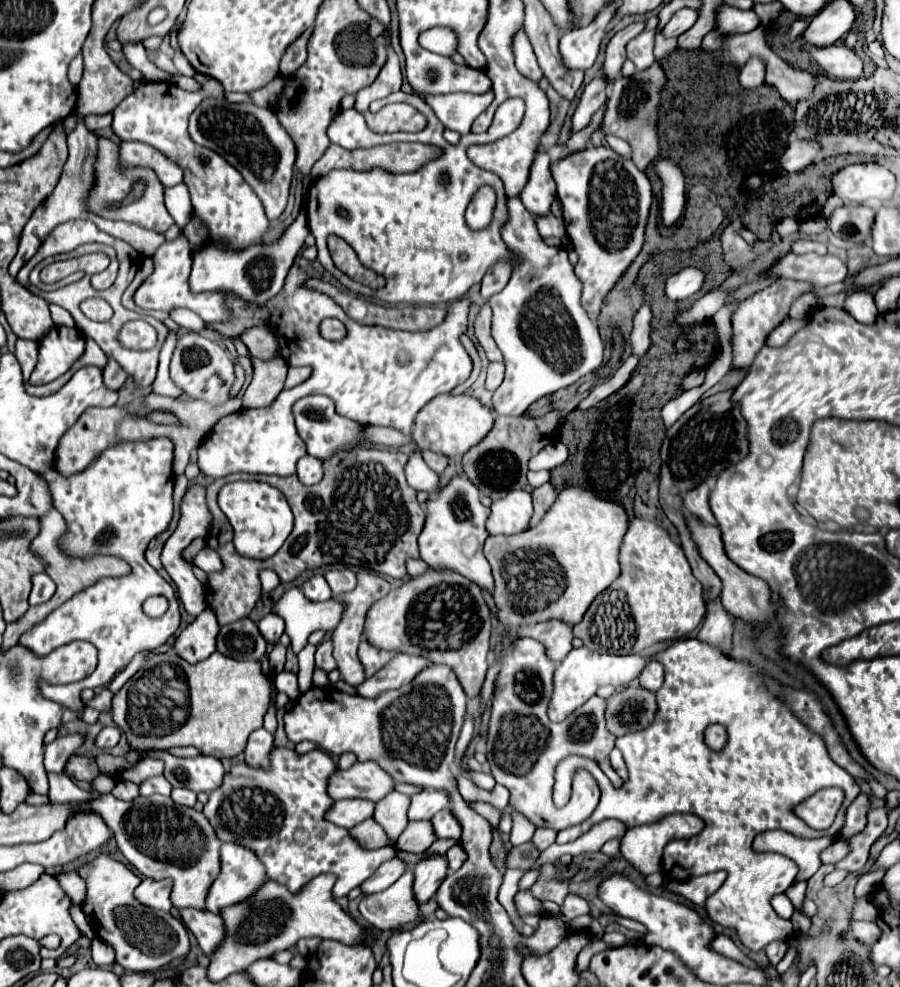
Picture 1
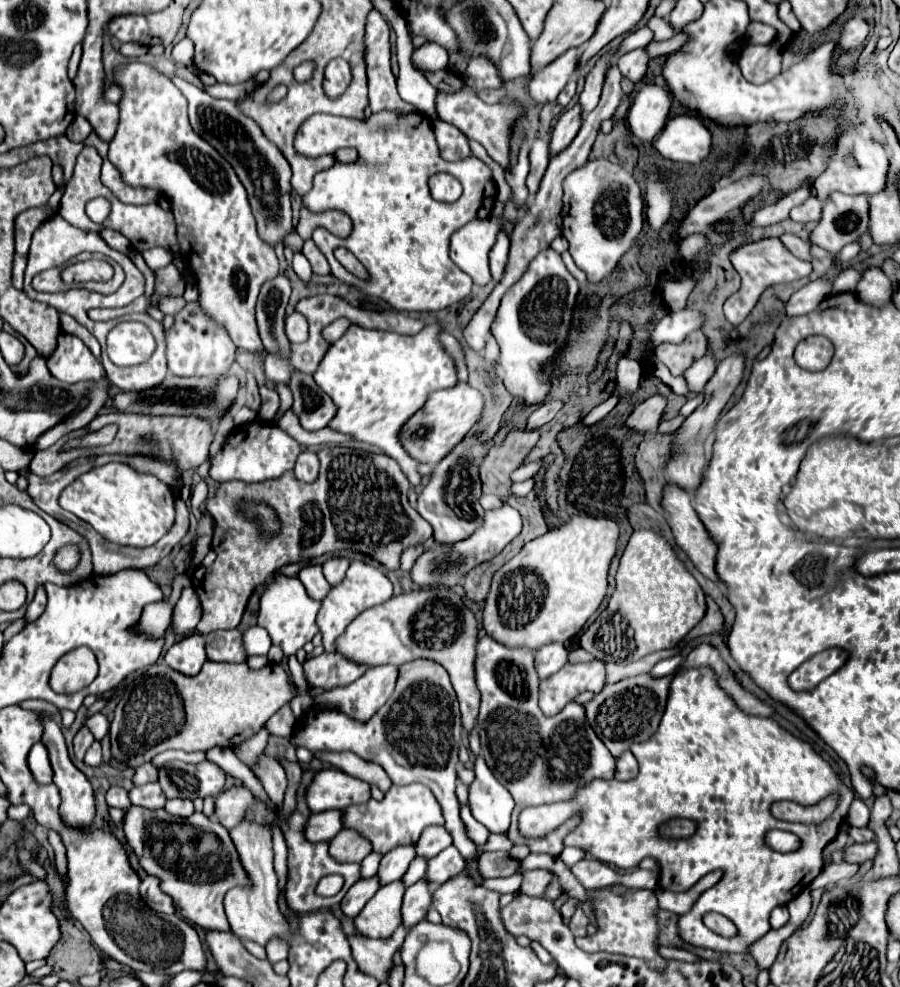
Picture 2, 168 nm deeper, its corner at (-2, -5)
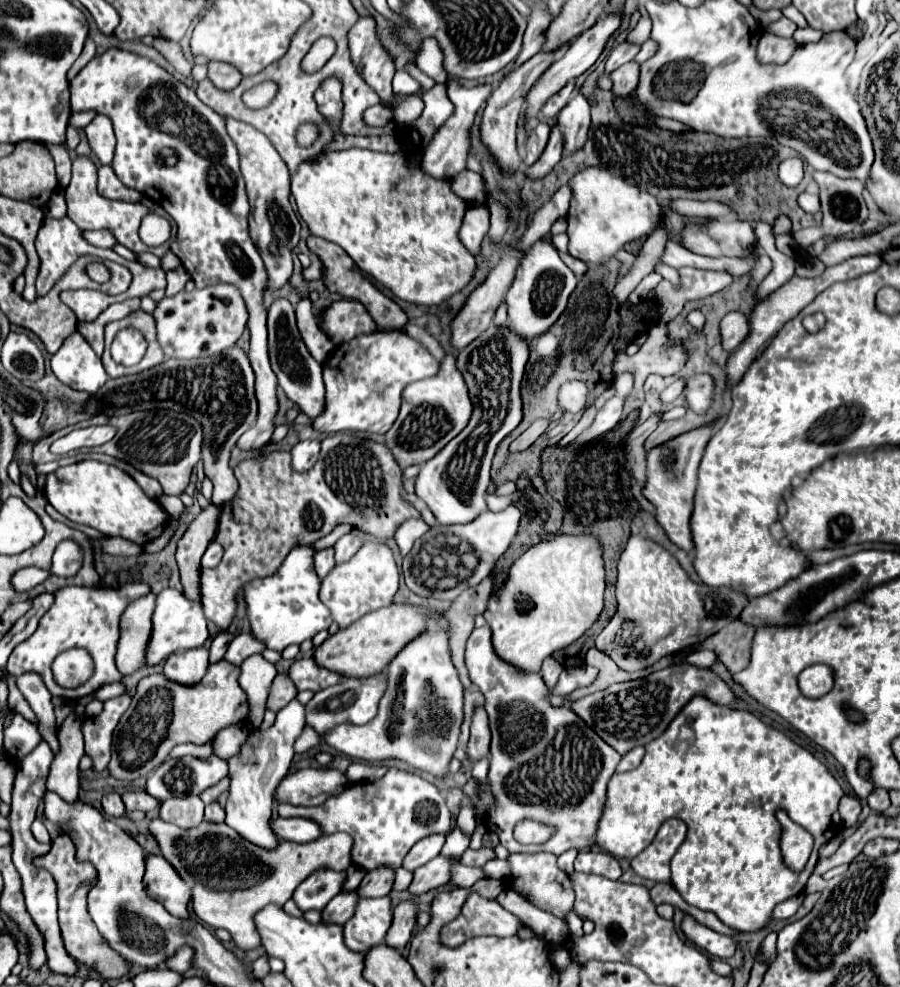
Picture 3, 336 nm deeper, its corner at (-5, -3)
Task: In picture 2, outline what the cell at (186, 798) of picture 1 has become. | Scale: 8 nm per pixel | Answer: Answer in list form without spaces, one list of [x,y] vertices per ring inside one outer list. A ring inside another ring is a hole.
[[[174,798],[174,800],[168,800],[164,810],[172,816],[180,816],[180,818],[188,818],[194,814],[194,804],[192,800],[184,800],[184,798]]]

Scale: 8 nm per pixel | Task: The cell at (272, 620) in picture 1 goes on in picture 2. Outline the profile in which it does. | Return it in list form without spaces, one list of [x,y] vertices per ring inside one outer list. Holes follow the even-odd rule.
[[[260,626],[248,628],[244,632],[242,644],[244,644],[244,650],[248,652],[248,656],[252,656],[252,654],[268,654],[268,650],[272,646],[268,632],[264,628],[260,628]]]

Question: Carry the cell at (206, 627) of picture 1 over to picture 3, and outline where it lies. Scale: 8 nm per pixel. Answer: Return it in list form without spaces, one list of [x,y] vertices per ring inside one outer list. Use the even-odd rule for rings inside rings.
[[[201,646],[171,654],[171,658],[163,662],[163,674],[173,682],[193,686],[203,678],[207,666],[209,666],[209,652],[205,646]]]

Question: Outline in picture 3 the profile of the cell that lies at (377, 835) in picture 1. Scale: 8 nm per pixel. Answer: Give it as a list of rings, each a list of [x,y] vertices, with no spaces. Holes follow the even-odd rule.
[[[155,816],[149,820],[149,832],[157,840],[163,858],[167,858],[177,874],[185,882],[193,880],[191,902],[199,920],[213,928],[225,928],[233,942],[243,950],[251,950],[261,944],[261,938],[253,926],[255,912],[271,902],[283,906],[299,882],[319,868],[341,872],[353,864],[353,842],[349,834],[329,834],[307,844],[281,842],[277,850],[269,852],[247,842],[245,838],[239,838],[239,834],[225,822],[217,824],[203,820],[199,826],[179,828]]]

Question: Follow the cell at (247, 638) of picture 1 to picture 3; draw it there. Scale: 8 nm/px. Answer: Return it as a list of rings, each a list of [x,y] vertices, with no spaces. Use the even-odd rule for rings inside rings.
[[[219,632],[215,638],[213,638],[213,644],[211,644],[211,654],[209,654],[209,660],[211,662],[219,662],[225,652],[227,652],[227,642],[233,640],[233,634],[229,632]]]

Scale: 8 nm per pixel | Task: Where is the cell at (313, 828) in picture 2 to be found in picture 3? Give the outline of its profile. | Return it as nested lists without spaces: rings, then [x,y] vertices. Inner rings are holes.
[[[277,818],[271,824],[271,828],[277,838],[297,842],[297,844],[313,842],[323,834],[321,826],[309,818]]]

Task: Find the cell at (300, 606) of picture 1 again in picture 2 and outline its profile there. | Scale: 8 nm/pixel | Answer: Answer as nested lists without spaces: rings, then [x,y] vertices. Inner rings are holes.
[[[274,572],[272,578],[266,582],[264,592],[260,596],[260,612],[258,612],[258,626],[266,628],[270,632],[272,644],[280,646],[286,656],[296,654],[306,642],[310,642],[318,634],[316,624],[316,612],[320,608],[320,602],[312,600],[300,582],[298,576],[290,578],[280,572]]]

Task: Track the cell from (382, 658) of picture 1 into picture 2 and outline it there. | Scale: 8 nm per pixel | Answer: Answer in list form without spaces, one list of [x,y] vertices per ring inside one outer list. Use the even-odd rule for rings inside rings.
[[[322,652],[320,656],[308,658],[302,668],[308,686],[318,686],[324,690],[330,690],[334,686],[346,686],[368,670],[368,666],[352,664],[350,660],[344,660],[340,654],[332,652]]]

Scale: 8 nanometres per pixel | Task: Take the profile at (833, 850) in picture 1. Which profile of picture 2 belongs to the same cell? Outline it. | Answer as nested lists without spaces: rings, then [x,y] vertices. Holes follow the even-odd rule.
[[[866,842],[866,844],[852,844],[846,848],[846,854],[844,854],[844,860],[846,862],[856,862],[856,864],[862,864],[866,860],[874,860],[878,852],[878,844],[876,842]]]

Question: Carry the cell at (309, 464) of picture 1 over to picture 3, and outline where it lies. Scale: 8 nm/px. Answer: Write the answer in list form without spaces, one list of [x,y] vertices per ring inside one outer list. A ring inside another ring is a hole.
[[[305,440],[293,446],[293,468],[297,472],[307,472],[319,458],[319,440]]]

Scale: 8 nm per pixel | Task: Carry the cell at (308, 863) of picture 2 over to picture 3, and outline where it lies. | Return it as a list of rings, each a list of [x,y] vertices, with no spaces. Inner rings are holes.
[[[321,868],[297,886],[297,890],[293,892],[293,900],[303,912],[311,908],[323,910],[339,892],[343,892],[345,880],[347,872],[333,872],[329,868]]]

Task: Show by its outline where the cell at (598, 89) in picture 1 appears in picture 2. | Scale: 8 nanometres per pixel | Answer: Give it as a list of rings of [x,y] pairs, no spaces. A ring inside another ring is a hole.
[[[572,106],[568,108],[556,122],[556,126],[552,128],[552,138],[550,138],[550,150],[552,156],[556,156],[558,152],[562,152],[564,148],[568,148],[568,144],[574,140],[576,132],[580,130],[580,106]]]

